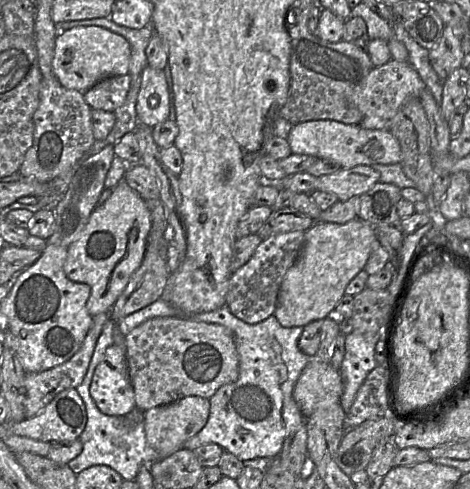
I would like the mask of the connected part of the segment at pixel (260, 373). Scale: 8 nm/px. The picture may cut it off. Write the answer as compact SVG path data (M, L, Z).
M227 305L188 318L222 325L232 331L239 356L239 375L236 381L222 386L208 399L210 414L206 425L183 448L193 451L213 443L241 461L274 458L289 435L306 421L293 398L294 386L311 359L298 347L303 327L283 327L273 315L257 324L248 324L234 316Z

